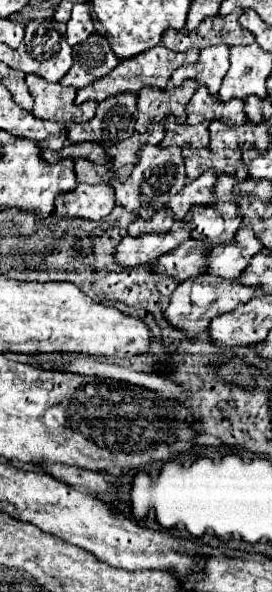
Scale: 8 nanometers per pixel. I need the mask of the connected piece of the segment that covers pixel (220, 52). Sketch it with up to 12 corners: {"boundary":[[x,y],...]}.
{"boundary":[[211,46],[195,64],[177,68],[171,86],[197,80],[217,94],[227,70],[229,46]]}

